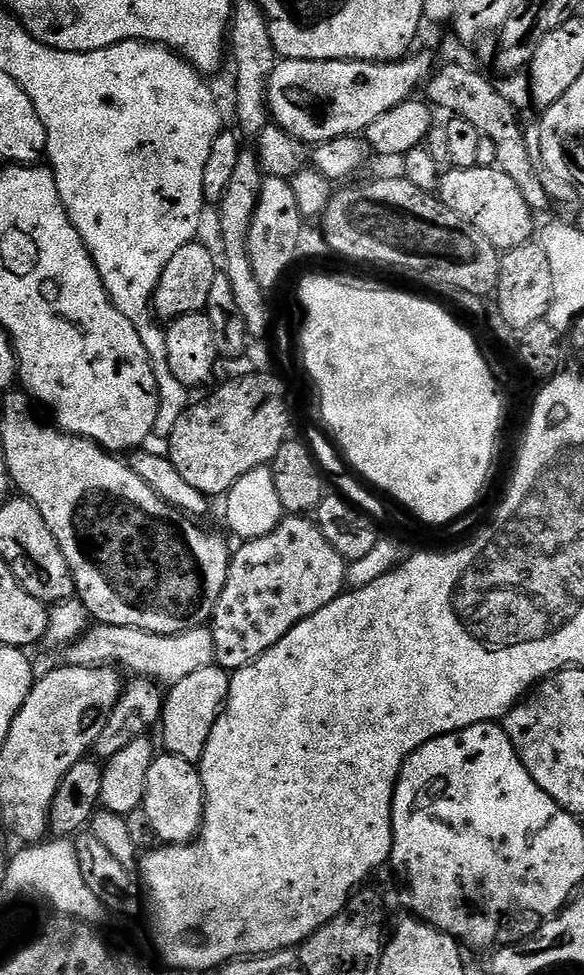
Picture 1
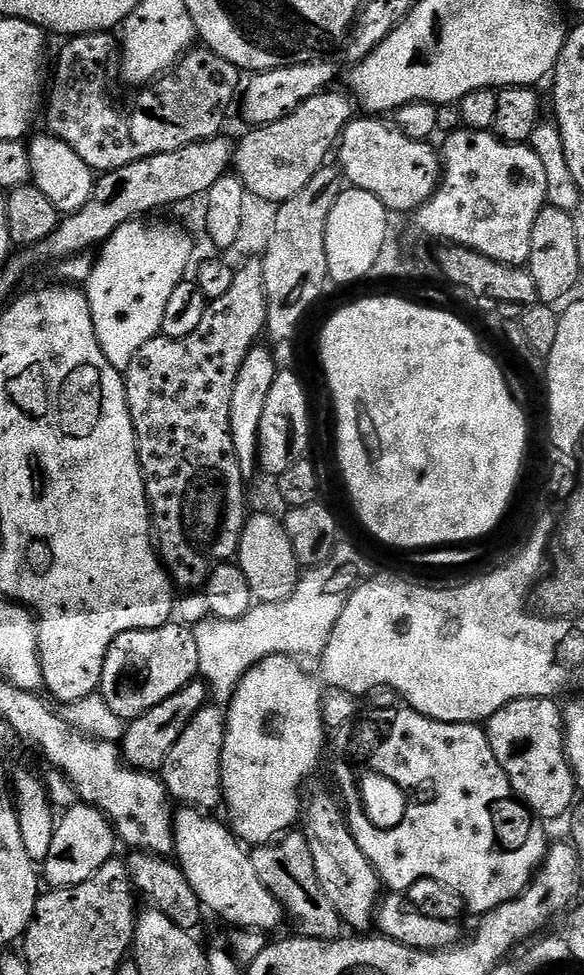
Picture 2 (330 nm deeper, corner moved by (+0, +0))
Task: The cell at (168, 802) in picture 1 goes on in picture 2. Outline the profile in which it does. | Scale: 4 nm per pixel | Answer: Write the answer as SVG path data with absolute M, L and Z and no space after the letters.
M184 806L179 811L172 822L174 860L184 872L186 882L190 882L194 894L198 894L201 905L221 916L226 923L233 924L231 927L236 930L272 934L279 924L283 925L286 920L284 907L270 890L266 890L266 886L262 886L262 878L254 874L251 855L232 835L229 825L219 824L212 817L215 815L198 808Z

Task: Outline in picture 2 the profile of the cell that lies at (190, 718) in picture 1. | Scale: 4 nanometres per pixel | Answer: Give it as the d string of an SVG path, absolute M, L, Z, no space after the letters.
M206 706L190 718L182 738L174 742L162 769L162 783L177 805L201 810L216 810L222 804L222 750L226 742L228 717L220 706Z

